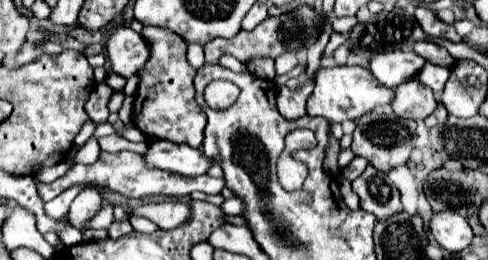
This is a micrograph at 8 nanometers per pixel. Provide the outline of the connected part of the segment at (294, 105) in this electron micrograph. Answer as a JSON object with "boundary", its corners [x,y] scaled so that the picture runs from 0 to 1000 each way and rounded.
{"boundary":[[[629,304],[609,350],[576,335],[572,373],[568,373],[568,412],[572,412],[576,442],[588,450],[588,458],[621,450],[629,435],[625,396],[629,396],[637,358],[641,358],[641,304]]]}

